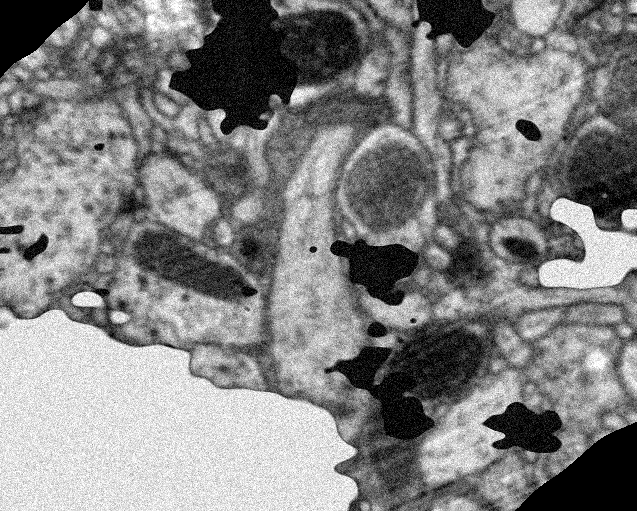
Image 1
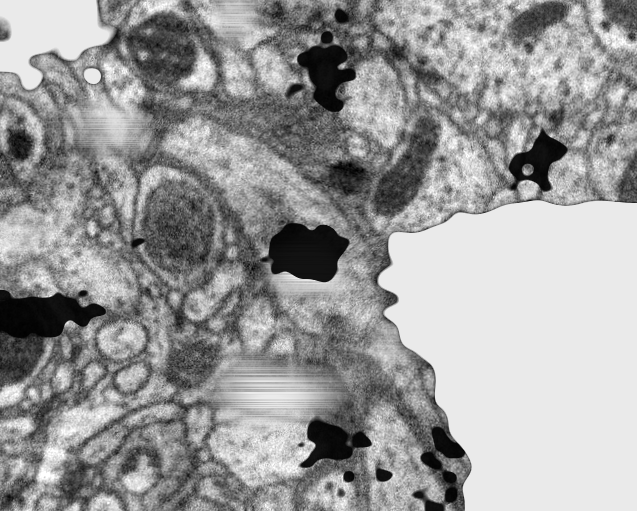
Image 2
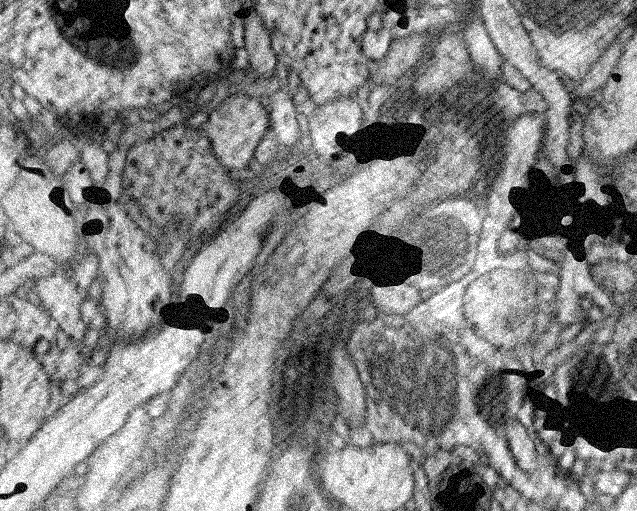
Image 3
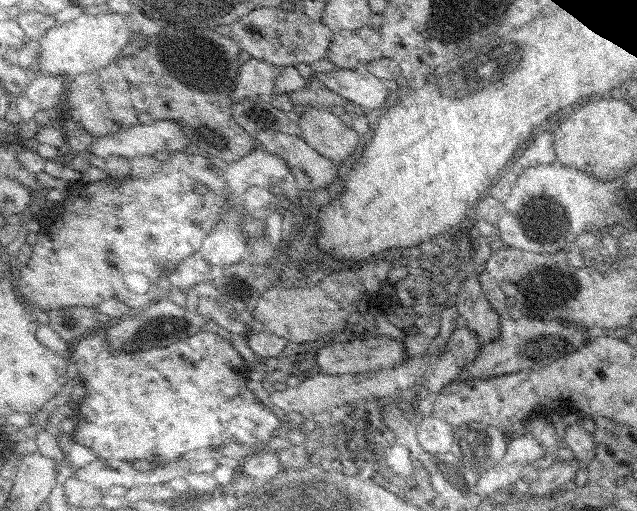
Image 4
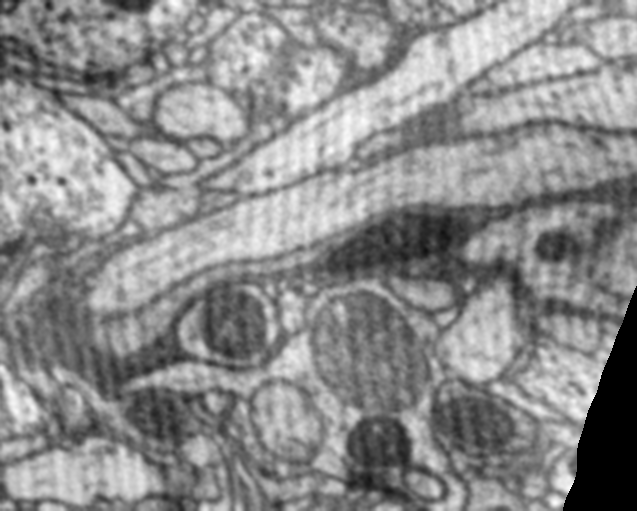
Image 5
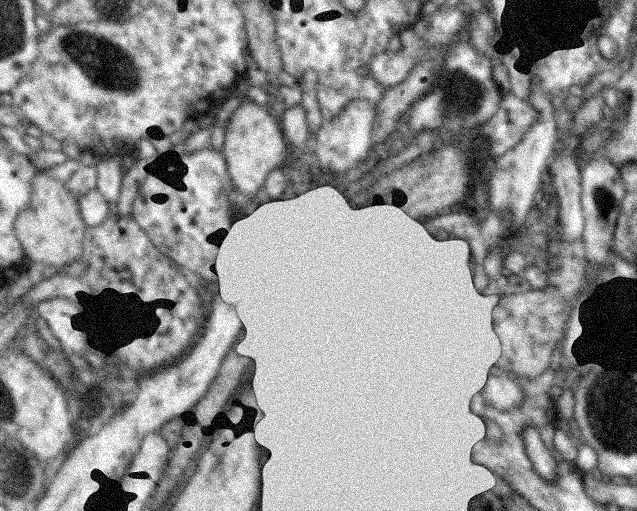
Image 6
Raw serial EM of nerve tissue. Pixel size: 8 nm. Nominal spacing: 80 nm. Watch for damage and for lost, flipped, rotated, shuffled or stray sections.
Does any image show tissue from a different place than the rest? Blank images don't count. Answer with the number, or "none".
4

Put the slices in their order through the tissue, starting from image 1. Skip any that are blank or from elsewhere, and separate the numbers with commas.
1, 2, 6, 3, 5

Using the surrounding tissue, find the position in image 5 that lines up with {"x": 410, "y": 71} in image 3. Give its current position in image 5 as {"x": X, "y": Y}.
{"x": 68, "y": 272}

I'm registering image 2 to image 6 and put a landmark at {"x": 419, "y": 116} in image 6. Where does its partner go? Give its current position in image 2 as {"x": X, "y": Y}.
{"x": 203, "y": 69}

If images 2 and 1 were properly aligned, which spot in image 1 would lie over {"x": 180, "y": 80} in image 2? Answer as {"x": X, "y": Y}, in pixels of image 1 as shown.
{"x": 314, "y": 82}

